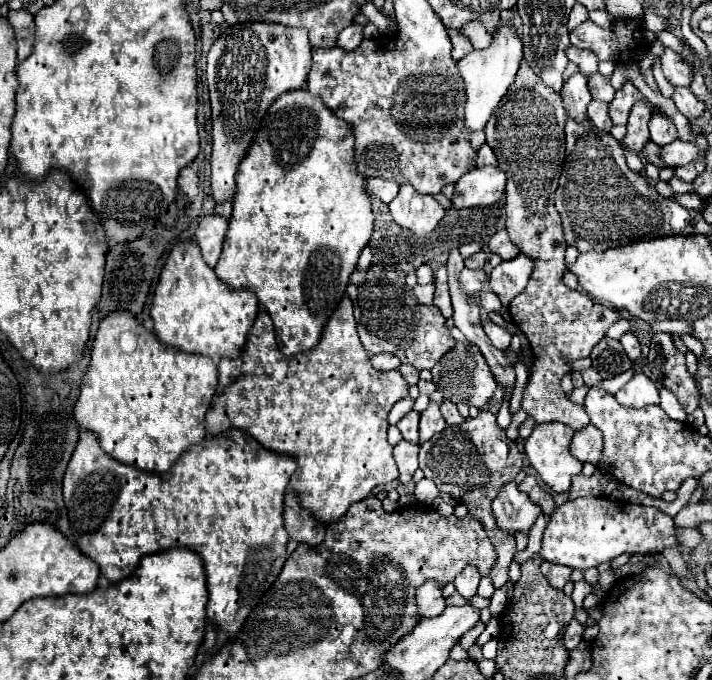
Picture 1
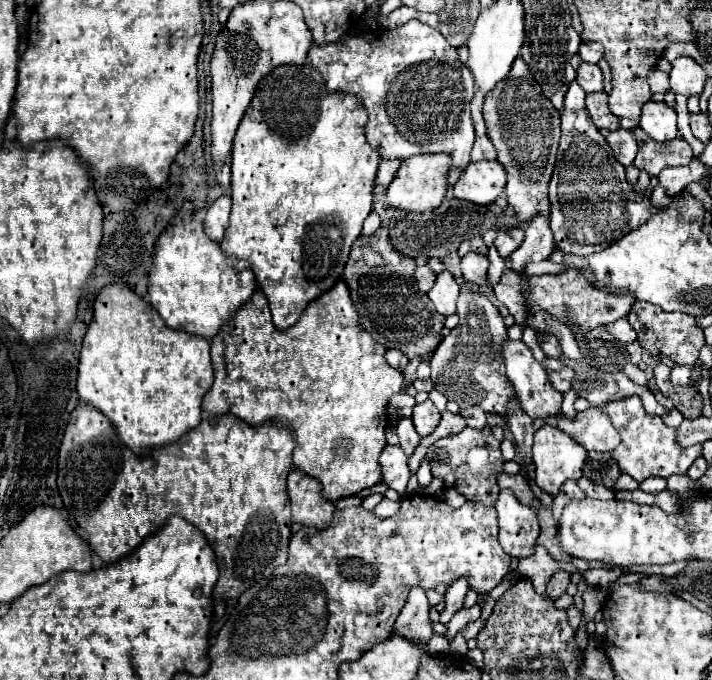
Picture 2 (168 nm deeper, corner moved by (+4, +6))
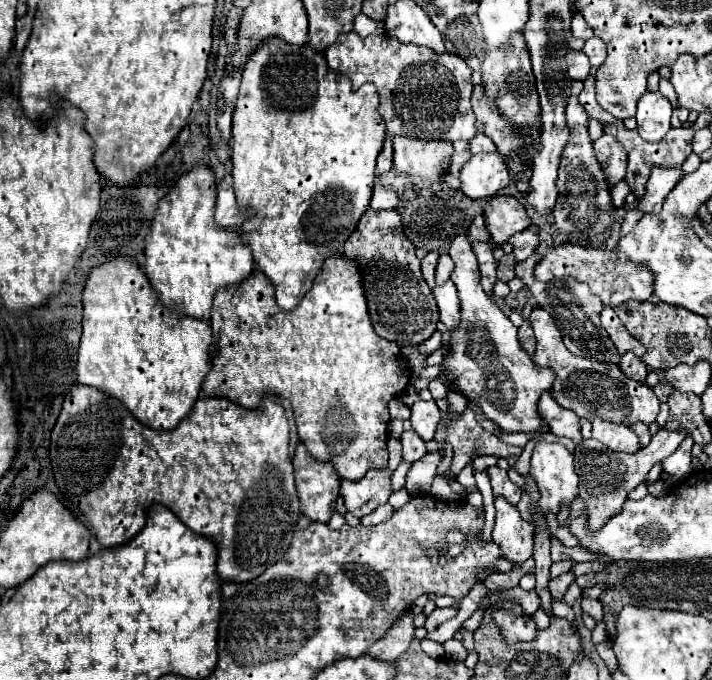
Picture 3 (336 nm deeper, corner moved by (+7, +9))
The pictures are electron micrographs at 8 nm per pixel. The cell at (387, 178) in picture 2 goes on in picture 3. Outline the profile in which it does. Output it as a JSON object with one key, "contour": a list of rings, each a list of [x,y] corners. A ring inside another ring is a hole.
{"contour":[[[387,137],[387,139],[385,139],[385,145],[383,145],[383,151],[381,151],[379,157],[377,157],[377,171],[379,171],[379,173],[385,173],[385,171],[391,169],[391,165],[393,165],[393,143],[391,143],[391,139]]]}

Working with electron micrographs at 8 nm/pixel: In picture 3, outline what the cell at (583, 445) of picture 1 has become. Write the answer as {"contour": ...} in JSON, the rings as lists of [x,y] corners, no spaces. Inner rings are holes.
{"contour":[[[661,429],[647,447],[643,447],[639,453],[615,453],[611,449],[605,449],[603,443],[595,439],[585,439],[575,449],[575,473],[579,475],[579,497],[585,501],[585,515],[587,515],[587,529],[599,531],[607,519],[615,517],[619,509],[623,507],[623,501],[627,495],[641,483],[645,483],[645,477],[649,469],[669,457],[681,441],[687,437],[683,431],[667,431]]]}

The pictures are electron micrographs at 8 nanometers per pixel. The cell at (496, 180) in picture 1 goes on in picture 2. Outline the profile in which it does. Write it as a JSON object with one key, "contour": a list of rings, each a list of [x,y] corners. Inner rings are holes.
{"contour":[[[496,160],[470,162],[454,184],[454,196],[474,204],[492,204],[506,186],[506,172]]]}

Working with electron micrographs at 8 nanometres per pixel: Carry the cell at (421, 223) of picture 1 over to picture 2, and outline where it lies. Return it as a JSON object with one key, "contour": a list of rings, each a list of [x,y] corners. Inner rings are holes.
{"contour":[[[420,154],[420,156],[412,156],[404,160],[396,172],[396,178],[386,190],[388,204],[404,212],[414,212],[414,214],[436,210],[446,196],[448,168],[450,168],[450,156],[446,154]]]}

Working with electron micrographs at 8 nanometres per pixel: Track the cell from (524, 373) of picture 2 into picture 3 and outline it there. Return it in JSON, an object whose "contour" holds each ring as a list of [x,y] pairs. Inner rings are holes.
{"contour":[[[549,391],[543,393],[543,397],[539,399],[539,413],[555,435],[569,437],[575,441],[575,445],[579,445],[583,441],[579,417],[575,413],[571,413],[569,409],[563,409],[561,405],[557,405]]]}

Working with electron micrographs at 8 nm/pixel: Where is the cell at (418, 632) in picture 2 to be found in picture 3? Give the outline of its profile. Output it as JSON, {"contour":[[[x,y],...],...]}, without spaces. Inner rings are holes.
{"contour":[[[403,615],[379,641],[375,641],[375,645],[371,645],[365,655],[379,657],[379,661],[395,661],[395,657],[409,649],[409,643],[413,641],[413,631],[413,617]]]}

